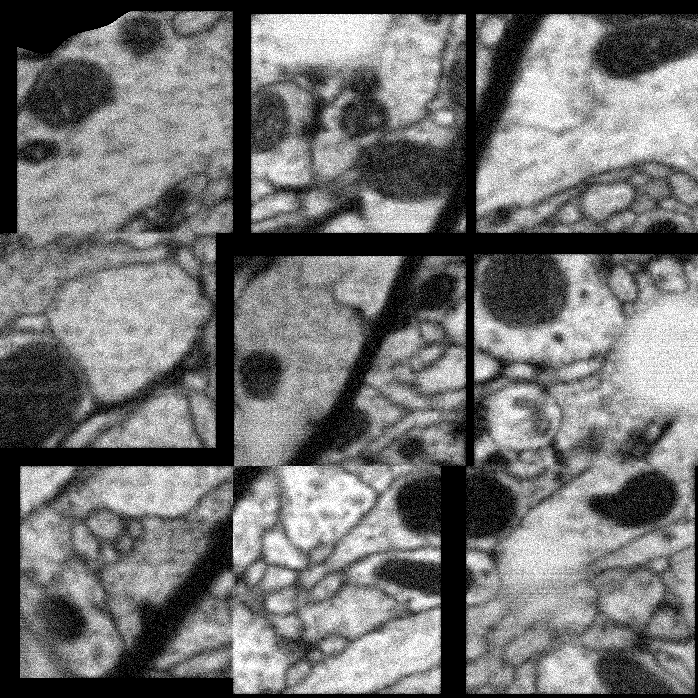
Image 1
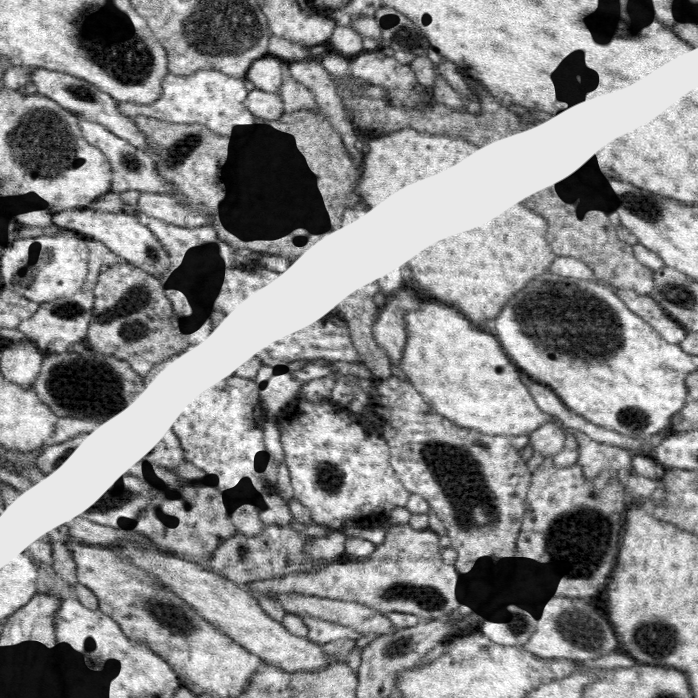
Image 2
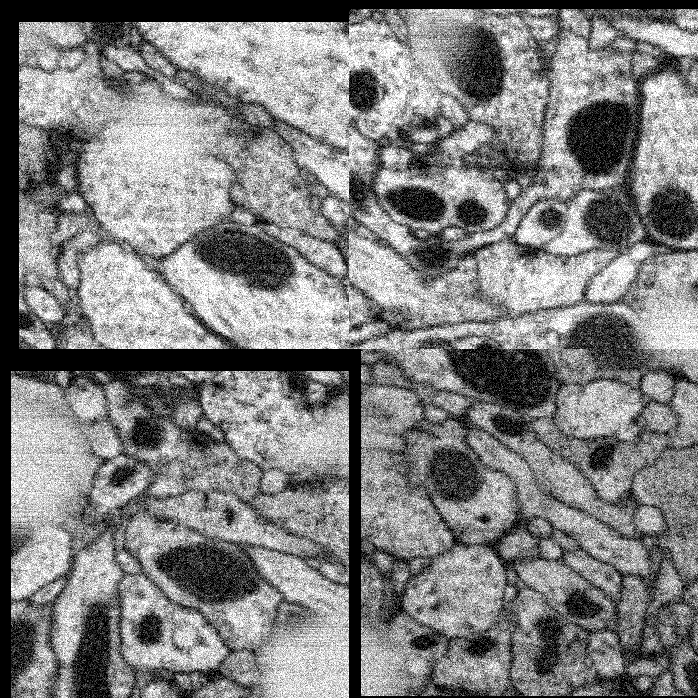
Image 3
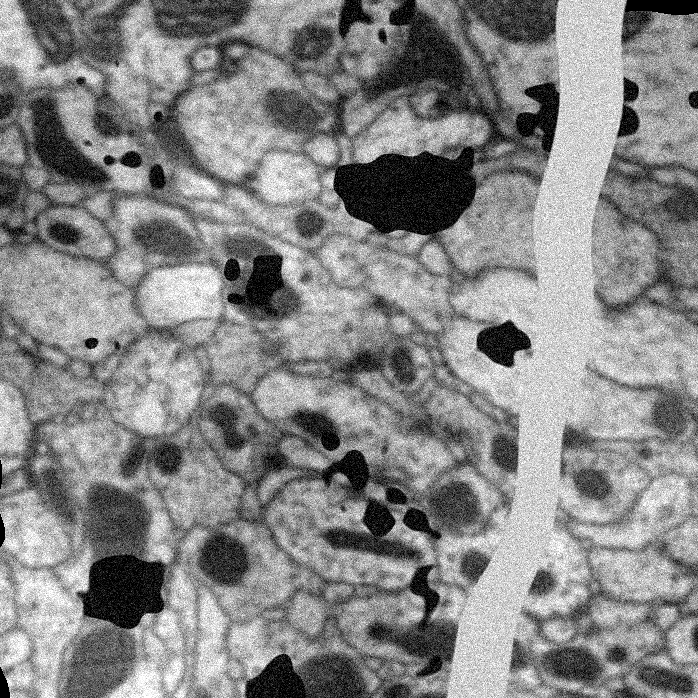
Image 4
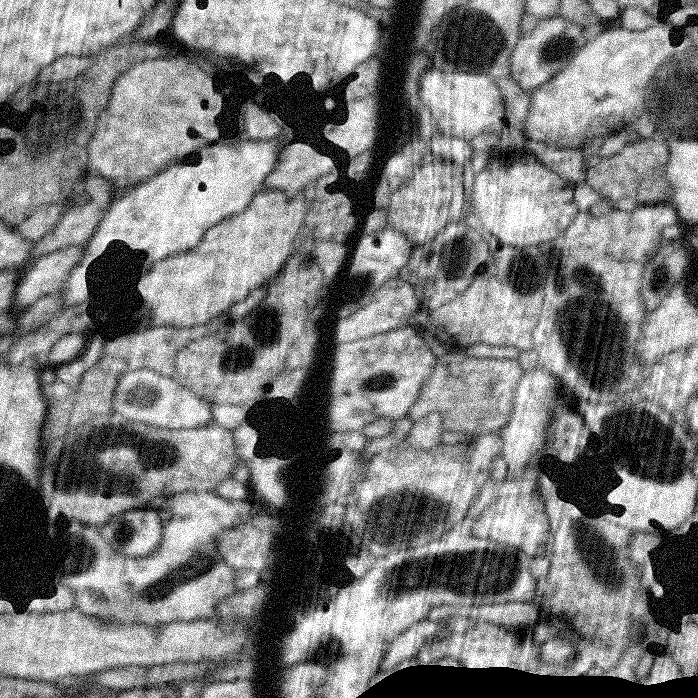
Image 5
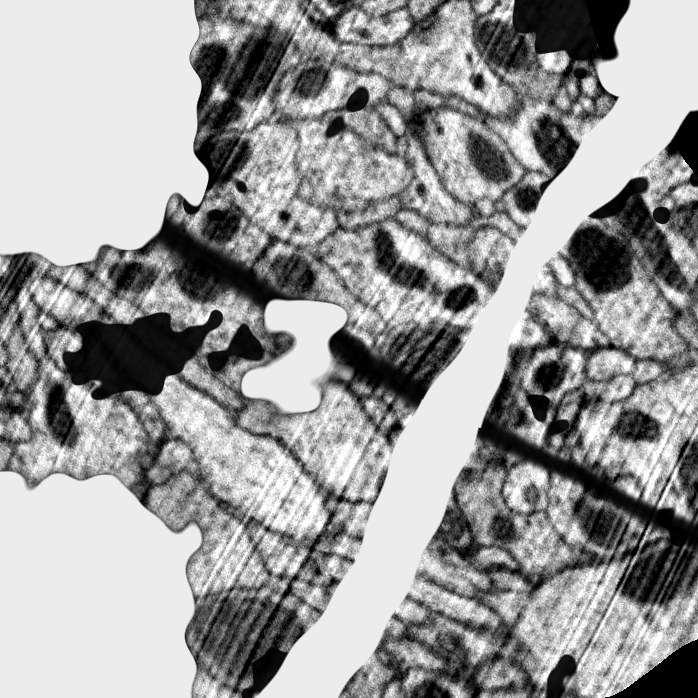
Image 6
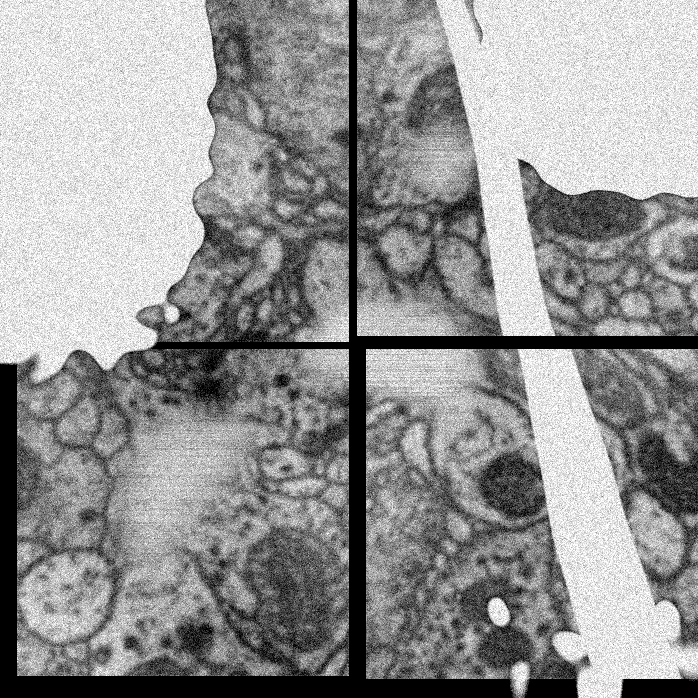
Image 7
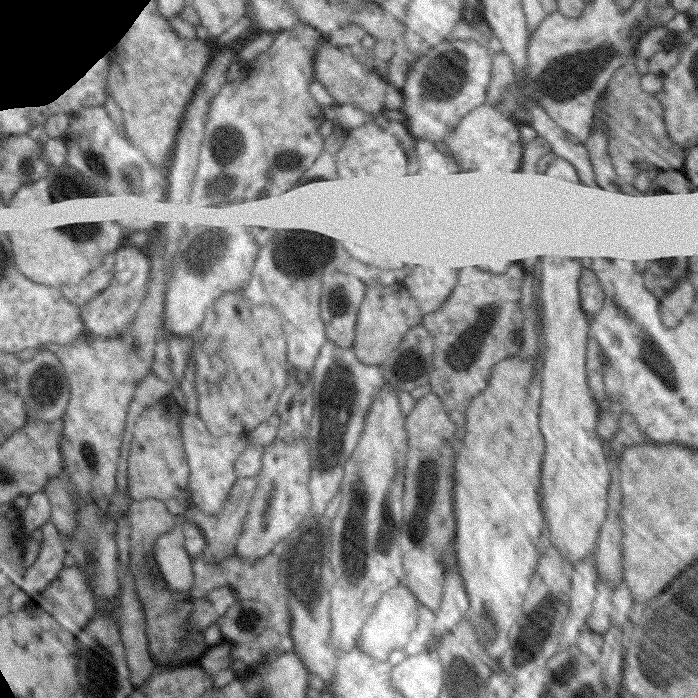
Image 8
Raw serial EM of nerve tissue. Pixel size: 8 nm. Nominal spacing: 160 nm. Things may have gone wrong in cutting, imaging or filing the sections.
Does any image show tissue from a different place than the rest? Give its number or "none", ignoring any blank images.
7

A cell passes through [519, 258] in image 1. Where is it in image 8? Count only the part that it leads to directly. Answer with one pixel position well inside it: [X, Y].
[486, 145]

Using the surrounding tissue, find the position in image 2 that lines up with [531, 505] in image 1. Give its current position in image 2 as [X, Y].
[20, 376]

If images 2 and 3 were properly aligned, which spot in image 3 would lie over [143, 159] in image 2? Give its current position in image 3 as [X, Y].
[548, 487]

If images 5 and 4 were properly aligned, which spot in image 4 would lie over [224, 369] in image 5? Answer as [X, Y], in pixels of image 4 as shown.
[590, 479]

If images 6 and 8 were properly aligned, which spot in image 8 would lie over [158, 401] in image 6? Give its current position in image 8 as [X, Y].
[570, 385]

